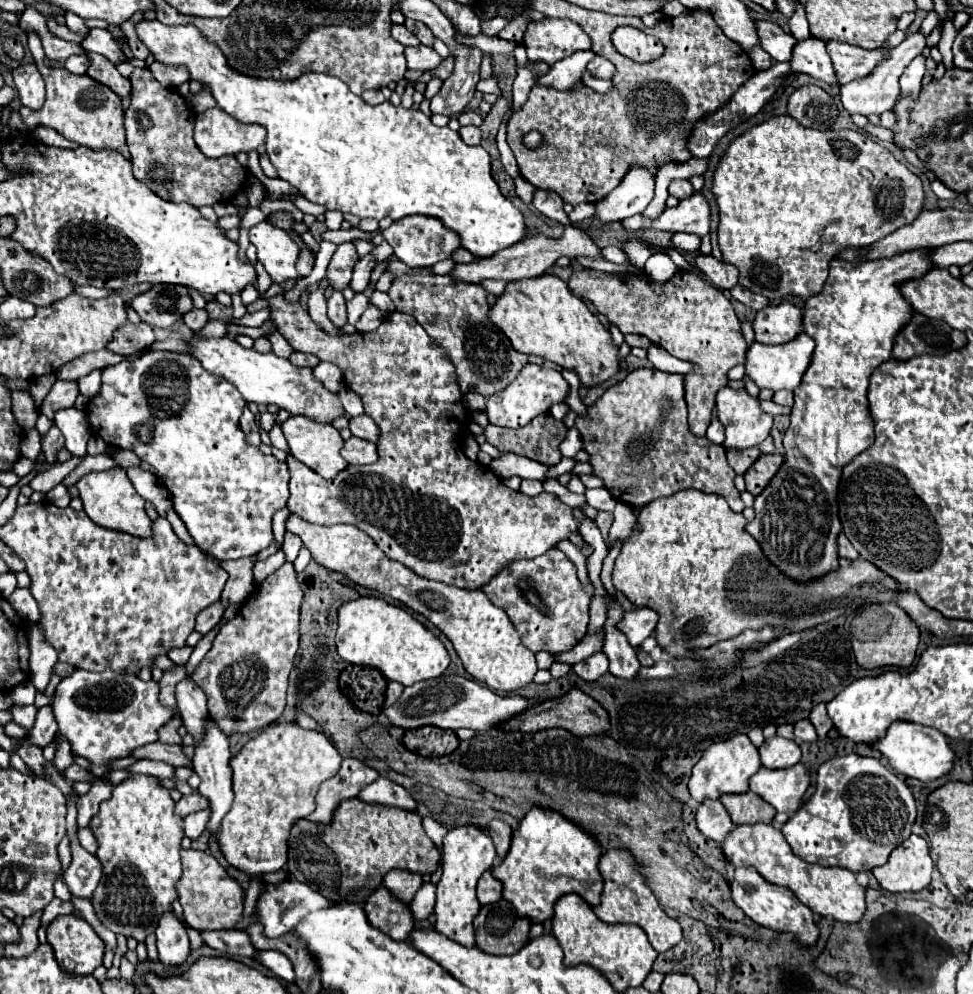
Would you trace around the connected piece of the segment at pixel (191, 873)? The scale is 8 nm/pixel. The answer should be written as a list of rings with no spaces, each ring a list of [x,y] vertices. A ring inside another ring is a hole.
[[[181,849],[183,875],[177,883],[179,901],[185,911],[187,923],[197,931],[217,931],[231,929],[243,915],[243,889],[227,875],[227,871],[217,863],[213,855],[197,849]]]

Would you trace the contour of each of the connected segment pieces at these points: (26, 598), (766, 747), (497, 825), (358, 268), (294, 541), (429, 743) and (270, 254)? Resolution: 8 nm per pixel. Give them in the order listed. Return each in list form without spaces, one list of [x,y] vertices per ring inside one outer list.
[[[15,589],[9,597],[9,603],[13,603],[13,609],[29,623],[39,623],[41,619],[41,611],[37,601],[33,599],[29,589]]]
[[[771,737],[759,747],[761,765],[767,769],[785,769],[801,761],[801,749],[795,741],[783,737]]]
[[[499,819],[491,821],[489,823],[489,829],[487,829],[489,837],[493,839],[493,845],[497,849],[497,861],[501,861],[507,851],[509,851],[509,845],[511,845],[511,827]]]
[[[365,255],[365,257],[361,257],[361,259],[355,263],[353,279],[351,279],[351,289],[353,289],[355,293],[361,293],[361,291],[369,285],[373,267],[375,267],[375,259],[373,259],[373,255]]]
[[[285,533],[285,541],[283,541],[283,547],[281,547],[287,555],[287,561],[295,561],[297,559],[297,553],[301,549],[301,539],[297,539],[293,533]]]
[[[421,727],[405,731],[401,743],[421,757],[443,757],[457,749],[459,739],[455,731],[441,731],[437,727]]]
[[[263,221],[249,229],[249,239],[257,247],[259,261],[263,263],[273,283],[303,279],[303,275],[299,275],[295,269],[301,247],[291,239],[285,229]]]

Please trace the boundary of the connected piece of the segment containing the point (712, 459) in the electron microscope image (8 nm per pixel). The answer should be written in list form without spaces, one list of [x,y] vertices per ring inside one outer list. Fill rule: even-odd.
[[[635,369],[589,405],[585,415],[577,415],[575,427],[581,433],[583,451],[589,455],[593,475],[599,477],[613,499],[621,503],[643,509],[653,499],[683,489],[699,489],[725,497],[735,513],[745,509],[733,485],[735,471],[725,459],[725,449],[695,437],[687,427],[683,375]]]

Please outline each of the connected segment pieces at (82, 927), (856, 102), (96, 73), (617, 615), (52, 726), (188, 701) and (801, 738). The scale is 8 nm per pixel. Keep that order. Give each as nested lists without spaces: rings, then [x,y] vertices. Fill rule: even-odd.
[[[57,917],[47,927],[47,943],[53,947],[59,967],[69,975],[91,975],[103,965],[105,945],[81,917]]]
[[[917,31],[909,37],[905,37],[905,41],[901,45],[897,45],[893,51],[889,51],[889,55],[885,59],[881,59],[875,69],[867,75],[867,77],[861,77],[861,79],[855,79],[847,85],[841,85],[841,93],[839,93],[839,99],[843,103],[843,107],[849,111],[849,113],[859,113],[859,115],[869,115],[869,113],[885,113],[893,107],[897,95],[899,95],[899,77],[903,73],[903,69],[925,49],[925,37]]]
[[[87,53],[87,57],[91,59],[91,67],[87,71],[87,75],[91,79],[103,83],[105,87],[109,87],[117,95],[121,95],[121,99],[125,99],[125,97],[131,95],[131,83],[129,83],[129,79],[125,79],[107,57],[103,57],[99,53]]]
[[[607,595],[607,623],[605,623],[605,657],[609,659],[609,673],[627,681],[637,679],[641,663],[637,659],[635,649],[627,643],[625,635],[621,635],[621,631],[617,631],[617,623],[623,617],[621,605],[617,601],[613,601]]]
[[[43,707],[39,713],[37,713],[37,719],[35,719],[35,725],[33,729],[27,733],[27,743],[29,745],[37,745],[37,747],[47,747],[53,737],[57,733],[57,721],[55,721],[55,715],[51,711],[51,707]]]
[[[183,679],[175,687],[175,699],[181,713],[181,721],[193,735],[195,743],[201,739],[207,721],[207,695],[193,683],[193,679]]]
[[[805,719],[805,721],[801,721],[801,723],[795,725],[795,741],[797,743],[811,743],[815,739],[817,739],[817,733],[813,731],[809,719]]]

